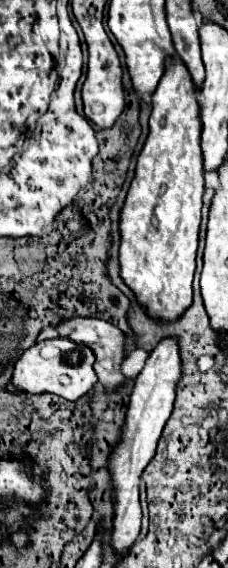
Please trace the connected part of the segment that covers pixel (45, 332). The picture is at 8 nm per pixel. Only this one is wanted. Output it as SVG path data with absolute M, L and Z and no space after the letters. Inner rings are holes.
M96 317L64 319L56 327L44 327L40 331L40 337L36 337L36 343L44 341L44 339L52 339L52 337L64 337L64 339L72 339L72 341L86 341L88 347L92 349L94 357L96 357L94 371L96 371L98 381L104 389L116 389L126 381L126 377L120 373L120 361L124 361L124 333L118 327L114 327L112 323L96 319ZM80 327L84 327L84 329L80 329ZM80 331L82 331L82 335L80 335ZM76 333L78 333L78 339L76 339Z

